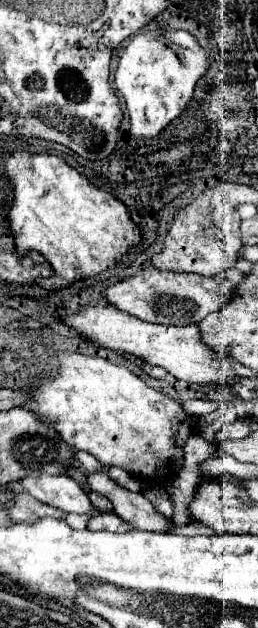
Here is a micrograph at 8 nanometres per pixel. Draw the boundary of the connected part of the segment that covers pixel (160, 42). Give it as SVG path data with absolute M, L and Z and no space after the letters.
M184 30L170 32L142 32L132 36L130 44L122 50L118 70L116 70L116 90L122 94L128 114L130 114L130 134L132 136L158 136L174 118L184 112L184 108L192 100L192 92L196 82L206 74L208 66L204 66L206 50L198 44L198 40Z

